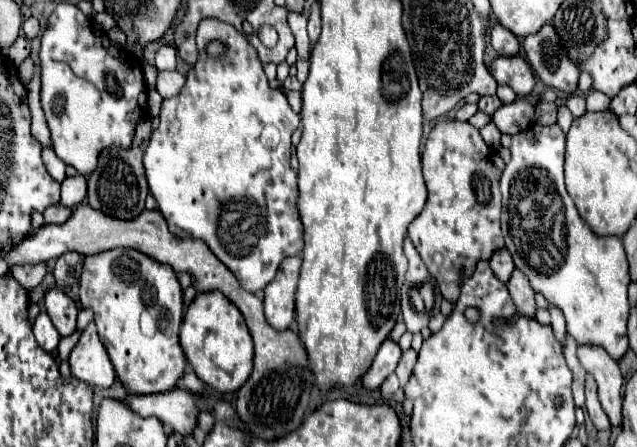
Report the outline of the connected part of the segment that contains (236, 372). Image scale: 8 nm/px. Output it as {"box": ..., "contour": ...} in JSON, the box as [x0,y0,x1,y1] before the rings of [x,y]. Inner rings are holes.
{"box":[180,292,252,392],"contour":[[[200,292],[188,306],[180,328],[182,350],[196,376],[216,392],[236,392],[252,372],[252,338],[238,308],[222,292]]]}

